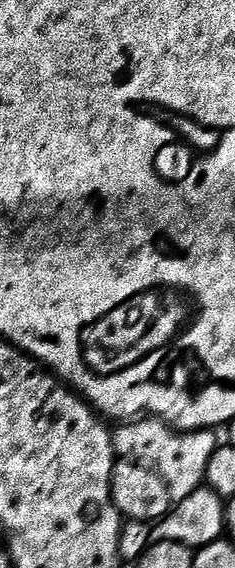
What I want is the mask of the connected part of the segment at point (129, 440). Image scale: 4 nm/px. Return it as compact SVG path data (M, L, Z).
M136 418L120 423L113 432L116 457L130 460L158 473L175 502L187 499L205 484L209 458L213 458L217 447L215 436L216 433L211 430L180 432L170 424L154 418Z

